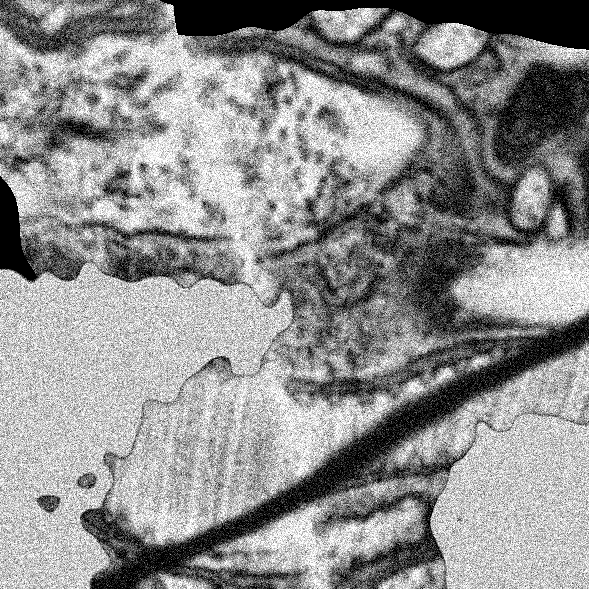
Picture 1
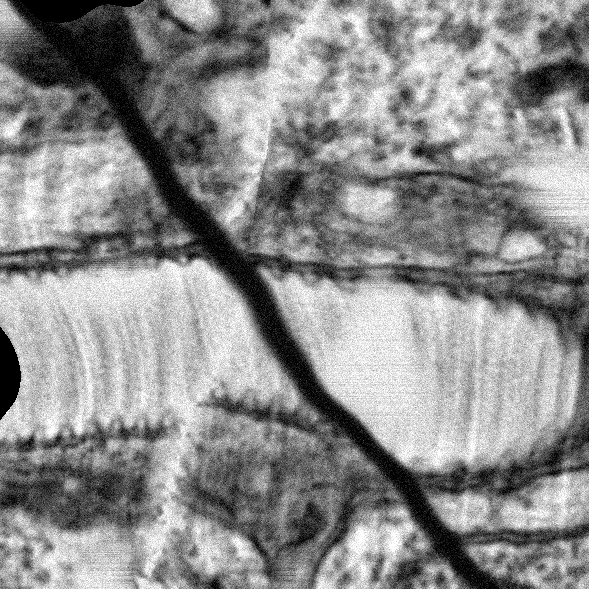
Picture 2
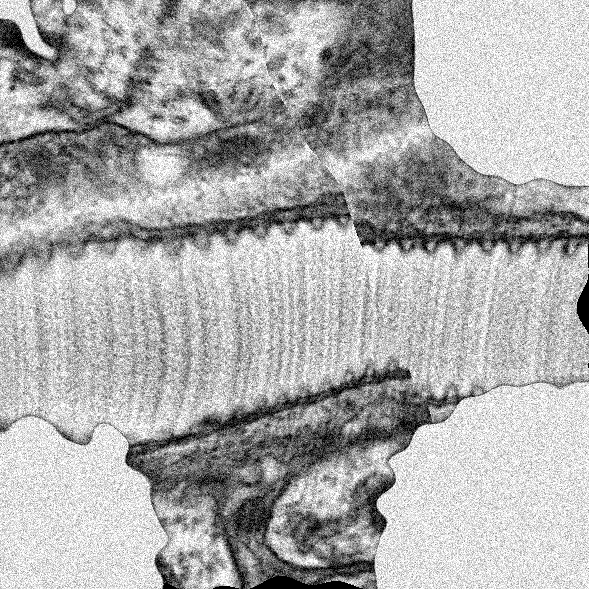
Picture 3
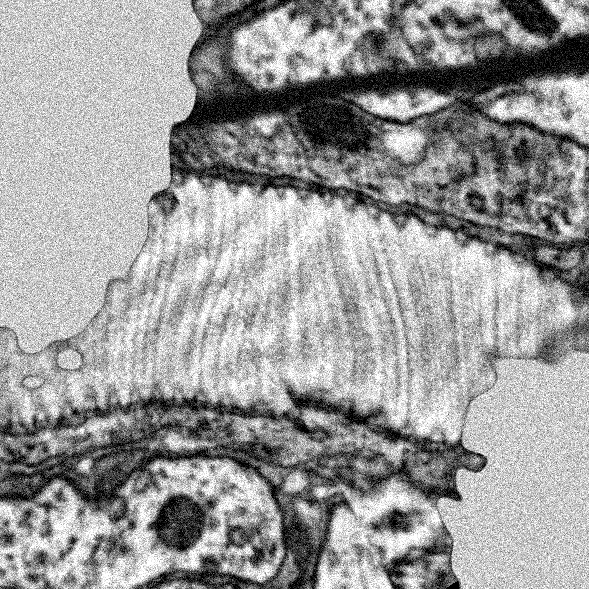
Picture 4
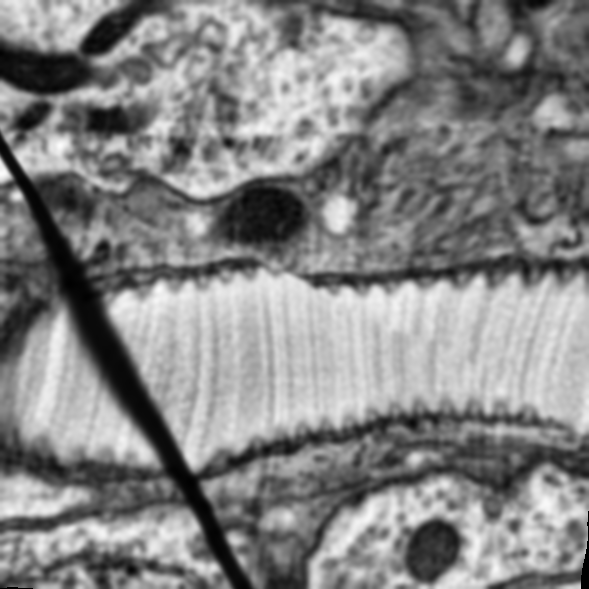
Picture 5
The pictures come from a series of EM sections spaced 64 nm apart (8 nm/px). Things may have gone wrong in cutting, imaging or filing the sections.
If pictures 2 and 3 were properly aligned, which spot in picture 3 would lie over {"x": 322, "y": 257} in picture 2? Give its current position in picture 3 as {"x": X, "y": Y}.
{"x": 180, "y": 218}

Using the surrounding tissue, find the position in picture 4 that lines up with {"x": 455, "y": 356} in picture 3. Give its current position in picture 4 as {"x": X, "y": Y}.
{"x": 110, "y": 351}

